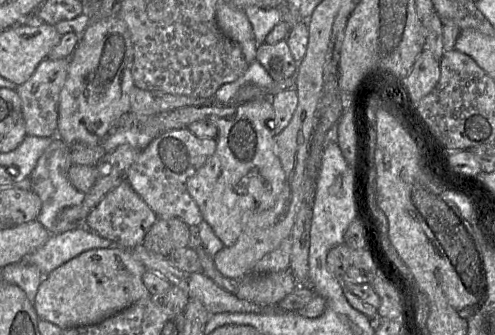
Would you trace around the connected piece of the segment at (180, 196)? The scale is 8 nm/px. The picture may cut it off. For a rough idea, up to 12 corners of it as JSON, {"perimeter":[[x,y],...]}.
{"perimeter":[[169,130],[141,150],[126,180],[158,217],[203,217],[187,182],[215,138]]}

